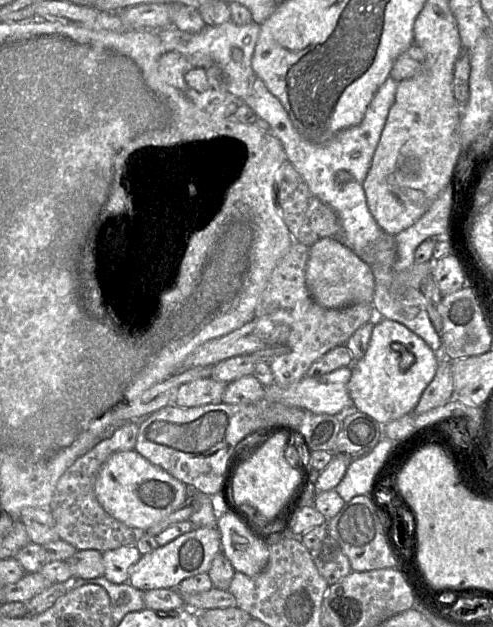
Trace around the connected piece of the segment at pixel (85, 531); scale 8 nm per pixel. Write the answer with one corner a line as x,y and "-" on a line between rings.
135,421
119,425
108,437
78,458
61,476
47,509
54,519
60,540
77,550
96,550
100,553
136,544
139,534
102,508
95,496
94,485
100,468
111,455
134,450
137,433
138,425

